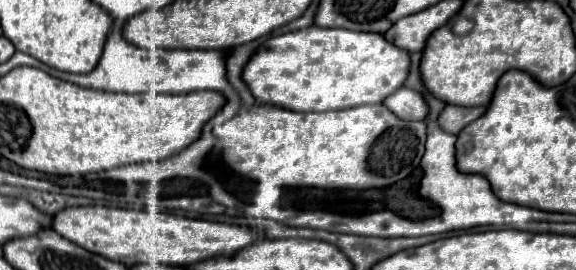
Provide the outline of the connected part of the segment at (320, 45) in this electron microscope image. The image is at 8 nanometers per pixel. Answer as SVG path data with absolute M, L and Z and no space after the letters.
M305 27L277 35L261 45L243 67L243 81L259 103L293 111L331 111L355 105L383 103L409 73L409 53L391 45L379 33Z

